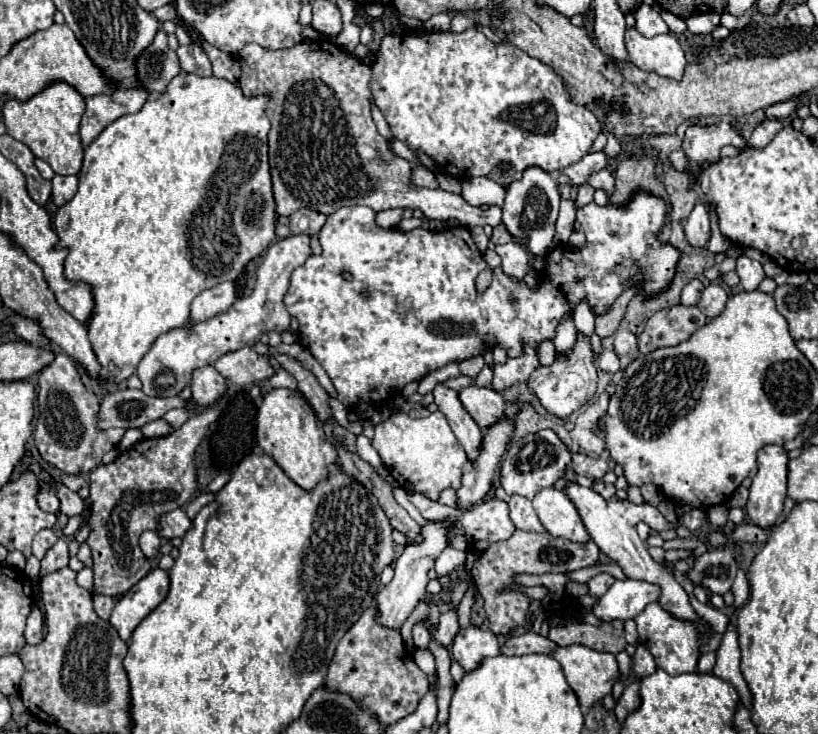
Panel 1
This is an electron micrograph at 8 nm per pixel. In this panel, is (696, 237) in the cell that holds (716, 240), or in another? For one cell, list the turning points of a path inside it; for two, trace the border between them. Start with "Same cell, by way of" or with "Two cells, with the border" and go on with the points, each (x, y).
Two cells, with the border (706, 247), (706, 244), (708, 243), (708, 240), (711, 236), (711, 220), (709, 217), (710, 209), (708, 203)

